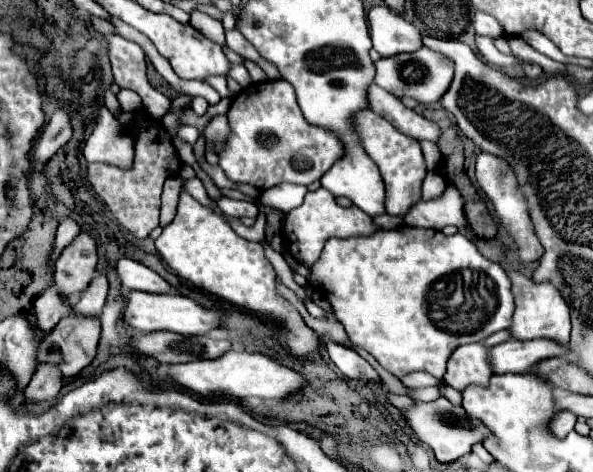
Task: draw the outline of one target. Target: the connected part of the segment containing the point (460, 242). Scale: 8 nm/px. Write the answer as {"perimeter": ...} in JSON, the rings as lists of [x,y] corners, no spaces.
{"perimeter":[[[399,226],[395,230],[377,230],[375,234],[369,236],[353,236],[353,238],[329,238],[325,242],[325,248],[319,256],[319,260],[309,268],[309,278],[307,284],[315,290],[319,290],[323,294],[323,298],[329,302],[335,318],[345,326],[345,332],[349,334],[349,338],[359,344],[361,348],[365,348],[369,354],[373,354],[377,358],[377,362],[389,370],[393,376],[403,376],[415,370],[423,370],[429,372],[431,376],[443,380],[445,374],[445,362],[451,356],[451,352],[461,346],[461,344],[469,344],[469,342],[481,342],[487,336],[491,336],[493,332],[499,330],[507,330],[511,326],[511,316],[513,316],[513,294],[511,294],[511,282],[503,270],[501,264],[495,264],[491,260],[487,260],[485,256],[479,254],[479,250],[475,248],[475,244],[463,236],[463,234],[453,234],[453,236],[445,236],[439,230],[423,230],[423,228],[411,228],[411,226]]]}

